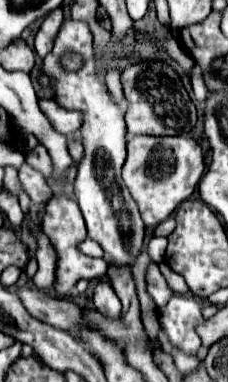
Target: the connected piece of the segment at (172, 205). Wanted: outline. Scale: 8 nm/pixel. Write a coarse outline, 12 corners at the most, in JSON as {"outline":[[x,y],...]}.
{"outline":[[136,135],[122,179],[146,227],[204,175],[194,139]]}

